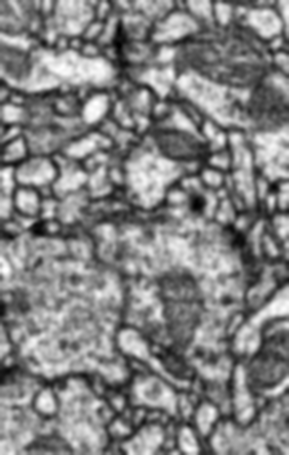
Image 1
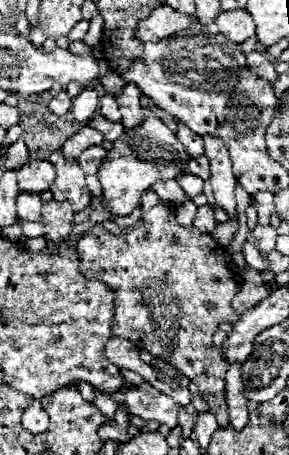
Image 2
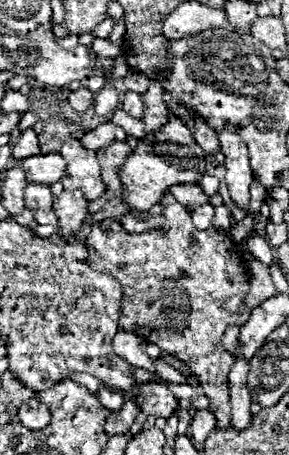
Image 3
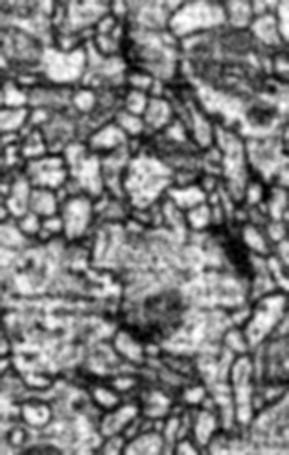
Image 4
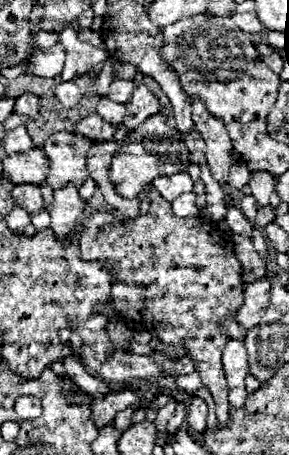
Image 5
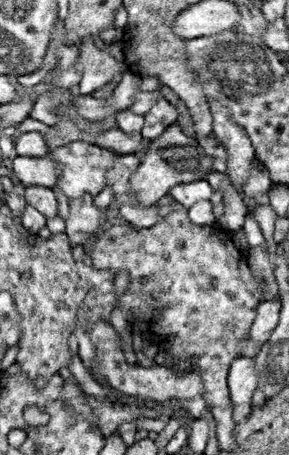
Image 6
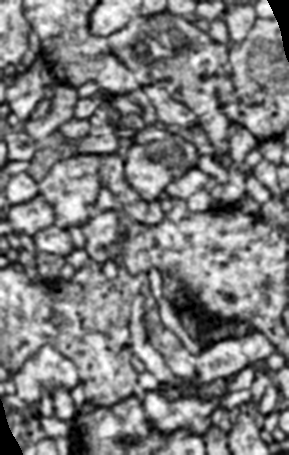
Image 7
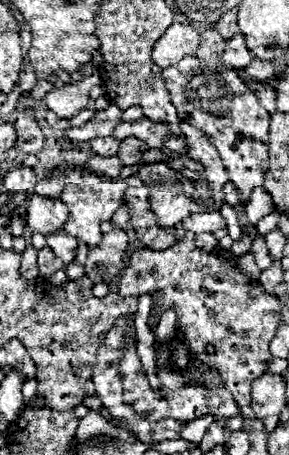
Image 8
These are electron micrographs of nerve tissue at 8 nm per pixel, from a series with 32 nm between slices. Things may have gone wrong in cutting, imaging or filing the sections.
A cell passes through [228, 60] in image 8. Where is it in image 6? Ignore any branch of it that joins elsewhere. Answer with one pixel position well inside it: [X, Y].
[276, 37]

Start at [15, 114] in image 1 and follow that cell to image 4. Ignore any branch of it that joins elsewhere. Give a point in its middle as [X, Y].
[15, 97]

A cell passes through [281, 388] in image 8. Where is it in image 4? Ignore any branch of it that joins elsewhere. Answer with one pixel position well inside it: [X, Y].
[243, 370]

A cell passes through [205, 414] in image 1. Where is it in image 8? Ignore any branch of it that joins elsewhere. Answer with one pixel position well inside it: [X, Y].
[239, 443]

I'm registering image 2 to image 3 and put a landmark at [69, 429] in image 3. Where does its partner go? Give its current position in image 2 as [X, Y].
[67, 432]

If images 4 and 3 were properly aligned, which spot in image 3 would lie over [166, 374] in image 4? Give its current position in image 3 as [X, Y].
[168, 372]

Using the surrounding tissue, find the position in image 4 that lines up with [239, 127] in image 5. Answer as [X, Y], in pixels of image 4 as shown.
[257, 141]

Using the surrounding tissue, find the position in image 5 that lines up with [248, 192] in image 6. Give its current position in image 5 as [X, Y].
[229, 181]

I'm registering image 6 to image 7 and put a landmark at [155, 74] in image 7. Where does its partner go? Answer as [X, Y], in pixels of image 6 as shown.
[227, 90]

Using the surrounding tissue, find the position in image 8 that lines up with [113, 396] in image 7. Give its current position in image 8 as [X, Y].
[58, 405]

